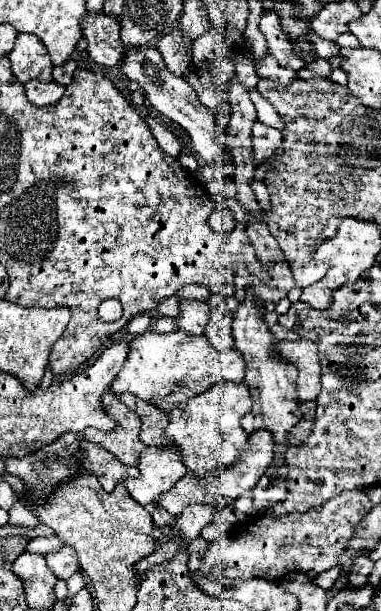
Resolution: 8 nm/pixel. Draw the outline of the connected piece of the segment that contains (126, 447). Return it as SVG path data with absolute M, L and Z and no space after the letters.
M134 419L130 427L122 427L118 423L116 429L104 431L84 431L84 437L92 443L98 443L102 449L114 453L124 465L138 465L140 453L146 447L140 441L140 419Z

